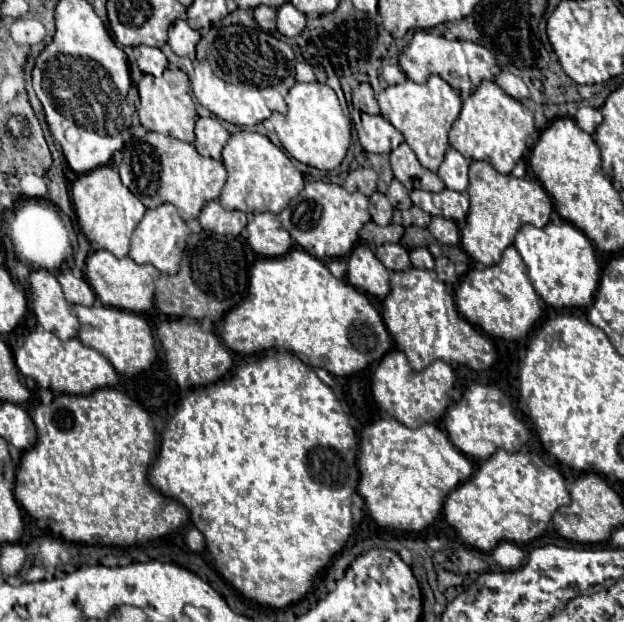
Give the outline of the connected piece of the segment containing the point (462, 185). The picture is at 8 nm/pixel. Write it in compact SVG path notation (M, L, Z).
M448 148L436 174L446 184L448 190L464 192L468 188L468 164L470 162L460 152L456 152L454 148Z

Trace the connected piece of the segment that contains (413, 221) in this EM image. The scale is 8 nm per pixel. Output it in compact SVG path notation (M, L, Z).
M412 206L412 208L408 208L406 212L402 212L402 217L400 223L402 226L428 226L430 224L430 214L426 214L424 210L420 210L420 208L416 208L416 206Z

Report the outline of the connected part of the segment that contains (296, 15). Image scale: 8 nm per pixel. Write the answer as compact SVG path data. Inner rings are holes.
M286 2L284 6L278 8L278 32L284 36L298 36L306 26L306 16L296 10L290 2Z

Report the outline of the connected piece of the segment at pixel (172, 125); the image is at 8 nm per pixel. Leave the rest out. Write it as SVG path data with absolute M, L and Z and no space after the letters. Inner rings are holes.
M166 70L162 76L150 76L146 74L140 84L138 84L138 94L140 94L140 106L138 106L138 116L140 124L146 130L160 132L160 134L170 134L182 142L194 142L194 122L196 122L196 106L190 96L190 82L188 76L182 70Z

